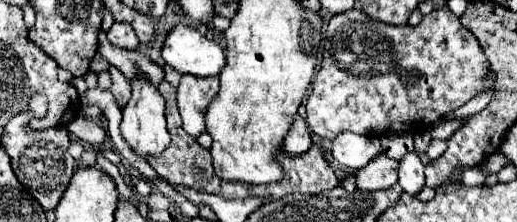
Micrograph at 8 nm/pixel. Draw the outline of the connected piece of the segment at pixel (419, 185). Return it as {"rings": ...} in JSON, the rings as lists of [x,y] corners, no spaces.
{"rings":[[[408,153],[406,157],[402,157],[398,167],[398,183],[410,195],[416,195],[426,187],[424,165],[416,153]]]}

